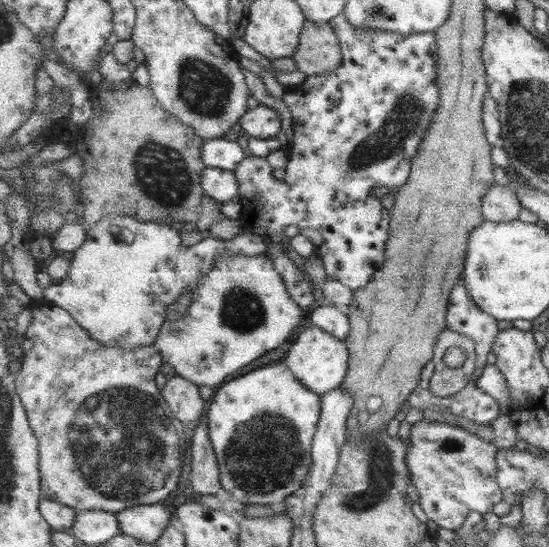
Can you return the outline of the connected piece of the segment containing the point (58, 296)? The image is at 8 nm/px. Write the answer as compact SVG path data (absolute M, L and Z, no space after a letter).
M117 214L108 215L103 221L87 226L86 234L85 243L74 251L70 272L60 282L44 289L45 301L66 309L95 340L125 349L152 345L165 323L167 307L183 295L192 295L200 279L213 271L228 251L251 256L266 253L267 247L263 237L246 230L230 240L202 238L200 242L187 247L183 245L179 232L167 222L142 222L136 217Z

